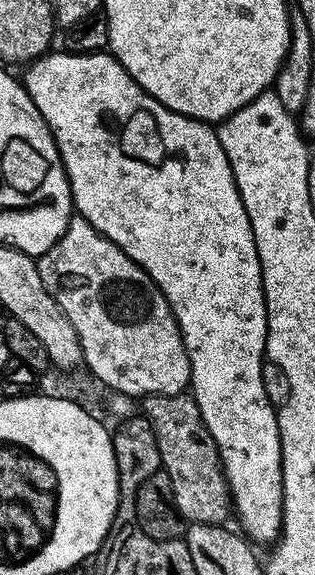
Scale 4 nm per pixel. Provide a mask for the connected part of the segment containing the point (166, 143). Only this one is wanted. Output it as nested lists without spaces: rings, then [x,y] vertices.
[[[50,51],[44,57],[37,58],[24,70],[23,84],[25,90],[33,97],[35,107],[43,115],[45,122],[49,124],[49,129],[53,132],[53,138],[57,144],[57,149],[61,153],[61,162],[65,165],[65,174],[69,177],[69,190],[73,192],[73,208],[82,217],[86,217],[91,223],[91,227],[95,227],[104,237],[111,239],[111,243],[115,243],[123,250],[131,260],[133,260],[139,268],[144,269],[146,275],[156,283],[159,291],[163,291],[163,295],[167,299],[167,303],[171,307],[171,311],[177,320],[177,326],[181,332],[181,338],[185,344],[185,350],[189,356],[189,366],[191,367],[191,375],[189,383],[191,386],[191,396],[195,399],[195,403],[199,407],[199,411],[203,415],[203,423],[207,423],[207,431],[211,431],[211,439],[215,439],[217,450],[221,456],[221,467],[225,471],[225,478],[229,484],[229,495],[231,498],[232,508],[235,510],[235,517],[241,520],[239,526],[240,532],[244,534],[250,542],[258,543],[257,541],[269,541],[268,543],[276,542],[281,535],[281,504],[283,503],[283,467],[281,466],[281,436],[279,435],[279,423],[277,422],[277,409],[275,405],[269,402],[269,393],[265,390],[265,381],[261,378],[261,360],[266,360],[267,354],[265,351],[265,340],[267,339],[267,307],[265,306],[265,288],[263,287],[263,275],[261,274],[261,264],[259,263],[259,251],[255,247],[255,235],[251,231],[251,219],[247,219],[247,207],[243,207],[243,199],[237,190],[235,183],[235,175],[231,171],[231,163],[227,163],[227,155],[223,155],[223,143],[219,143],[217,138],[216,128],[212,124],[196,121],[187,115],[179,115],[175,111],[171,111],[167,107],[163,107],[163,103],[159,103],[147,91],[143,91],[143,87],[139,87],[139,83],[135,83],[135,79],[131,79],[131,75],[125,70],[117,58],[110,55],[108,52],[100,53],[70,53],[68,51]]]

